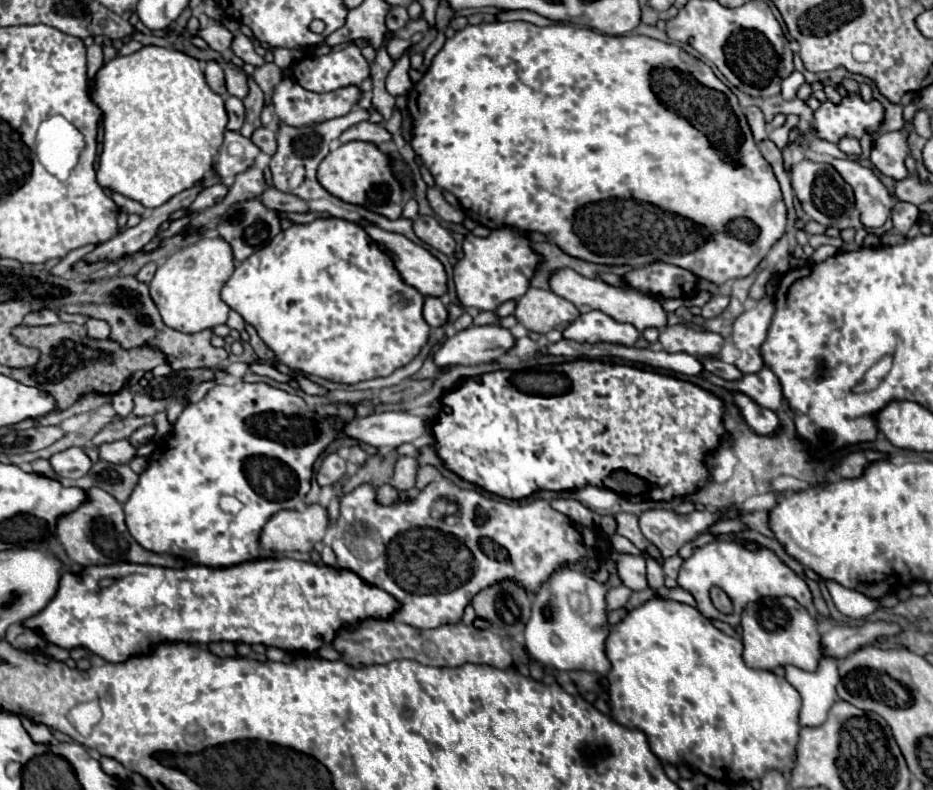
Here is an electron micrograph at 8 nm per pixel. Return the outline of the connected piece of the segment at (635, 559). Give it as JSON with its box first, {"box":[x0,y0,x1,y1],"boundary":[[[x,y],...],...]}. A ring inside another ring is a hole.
{"box":[613,554,647,590],"boundary":[[[615,554],[613,560],[617,562],[617,570],[625,586],[631,590],[645,590],[647,588],[647,574],[645,574],[645,558],[643,556],[631,556],[631,554]]]}

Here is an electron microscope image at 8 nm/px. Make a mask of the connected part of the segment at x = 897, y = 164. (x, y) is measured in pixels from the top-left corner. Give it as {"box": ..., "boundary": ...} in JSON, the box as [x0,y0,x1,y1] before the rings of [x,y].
{"box":[871,122,913,180],"boundary":[[[907,122],[901,130],[885,132],[873,142],[871,150],[871,162],[883,176],[889,176],[893,180],[907,178],[907,168],[901,160],[901,156],[909,154],[907,138],[913,132],[913,124]]]}

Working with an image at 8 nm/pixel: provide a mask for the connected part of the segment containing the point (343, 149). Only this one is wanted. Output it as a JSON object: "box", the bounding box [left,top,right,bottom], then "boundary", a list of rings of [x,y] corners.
{"box":[317,142,403,220],"boundary":[[[347,142],[347,144],[341,144],[339,148],[335,148],[319,164],[317,178],[327,192],[335,194],[337,198],[341,198],[345,202],[359,204],[359,206],[363,206],[371,212],[383,214],[391,220],[401,218],[403,188],[401,188],[401,182],[397,180],[397,176],[393,174],[391,156],[371,142]]]}

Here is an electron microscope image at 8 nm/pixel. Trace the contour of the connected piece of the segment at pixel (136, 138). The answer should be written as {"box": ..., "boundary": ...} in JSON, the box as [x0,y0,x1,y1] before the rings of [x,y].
{"box":[91,46,227,208],"boundary":[[[143,46],[141,50],[129,54],[129,56],[115,56],[111,62],[107,62],[99,72],[97,72],[97,82],[91,90],[91,98],[95,98],[95,104],[103,110],[103,150],[99,156],[99,170],[97,170],[97,182],[103,188],[115,190],[131,200],[141,202],[145,208],[157,208],[161,204],[165,204],[169,198],[173,198],[175,194],[195,186],[195,182],[199,182],[207,170],[211,170],[213,166],[213,158],[223,142],[223,134],[225,134],[225,126],[227,126],[227,110],[225,110],[225,100],[223,96],[215,94],[209,84],[205,82],[205,74],[199,68],[199,60],[187,56],[185,52],[173,50],[173,48],[159,48],[159,46]]]}

